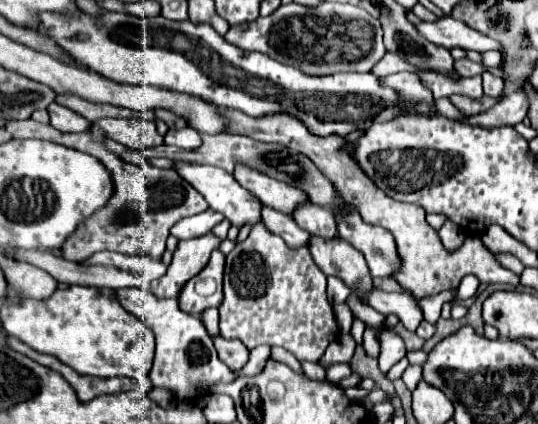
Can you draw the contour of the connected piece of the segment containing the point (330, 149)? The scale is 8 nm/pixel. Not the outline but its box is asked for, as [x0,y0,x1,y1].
[222,109,518,299]

